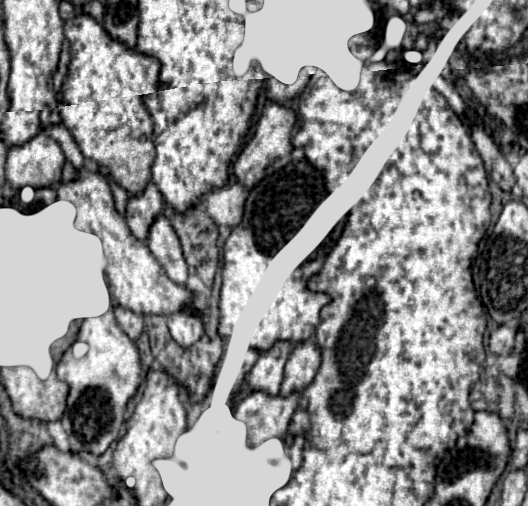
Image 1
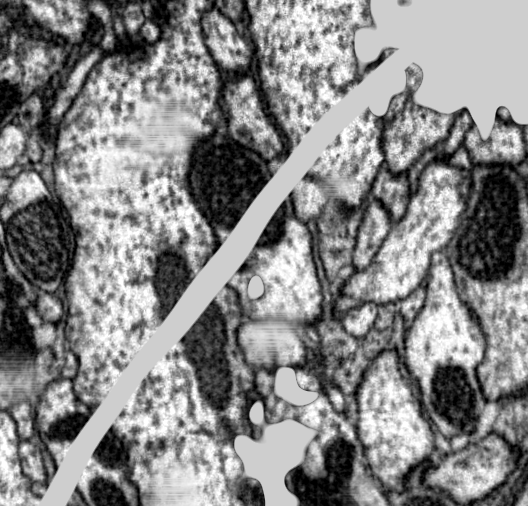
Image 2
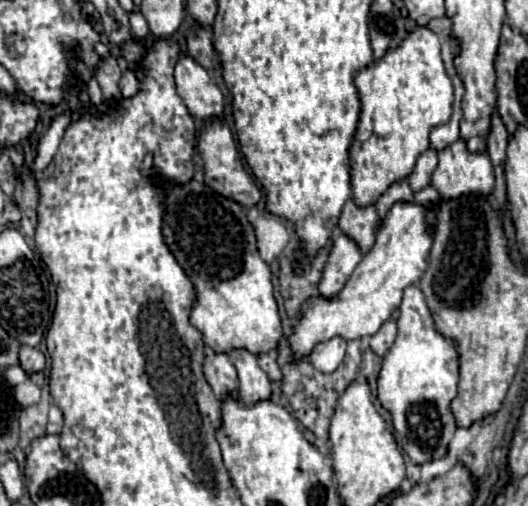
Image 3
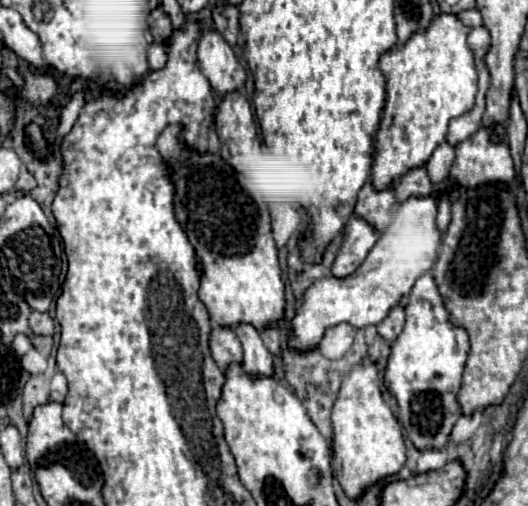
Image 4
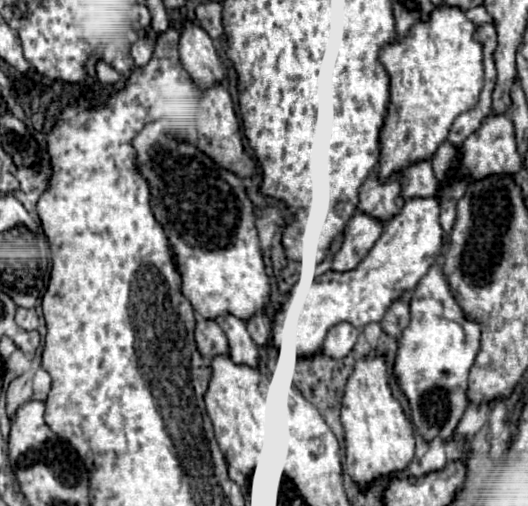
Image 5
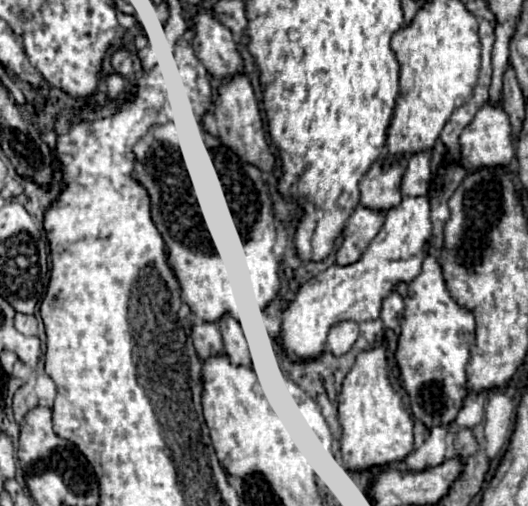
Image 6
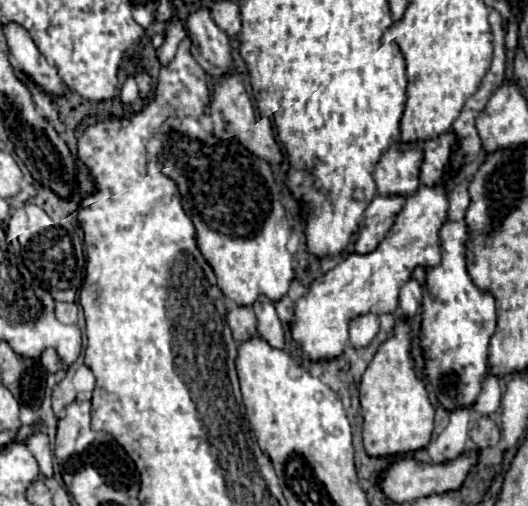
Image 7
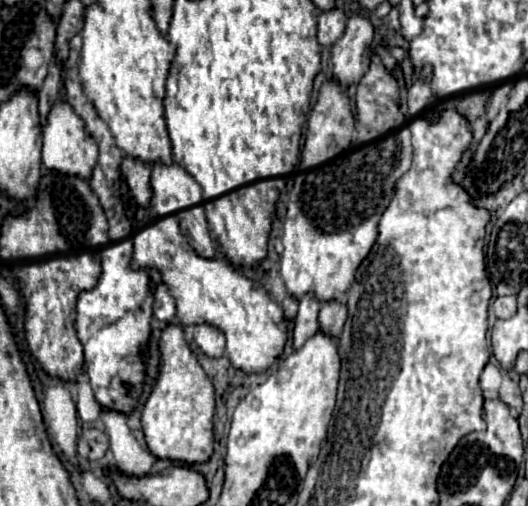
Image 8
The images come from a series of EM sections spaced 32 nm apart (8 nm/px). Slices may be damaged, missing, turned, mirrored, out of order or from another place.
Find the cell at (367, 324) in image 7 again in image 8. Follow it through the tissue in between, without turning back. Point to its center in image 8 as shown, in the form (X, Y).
(210, 340)

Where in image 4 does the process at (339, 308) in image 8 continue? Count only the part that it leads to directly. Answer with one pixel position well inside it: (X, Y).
(225, 348)

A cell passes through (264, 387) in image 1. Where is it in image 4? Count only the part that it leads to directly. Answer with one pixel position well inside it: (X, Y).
(259, 361)

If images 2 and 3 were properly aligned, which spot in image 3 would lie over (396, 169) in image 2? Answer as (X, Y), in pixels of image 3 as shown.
(362, 205)

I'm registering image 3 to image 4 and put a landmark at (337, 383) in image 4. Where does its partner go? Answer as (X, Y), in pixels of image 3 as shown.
(333, 398)

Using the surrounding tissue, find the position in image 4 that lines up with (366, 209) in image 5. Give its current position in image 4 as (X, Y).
(364, 212)

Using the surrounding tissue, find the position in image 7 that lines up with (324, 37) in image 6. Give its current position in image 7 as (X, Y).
(308, 44)

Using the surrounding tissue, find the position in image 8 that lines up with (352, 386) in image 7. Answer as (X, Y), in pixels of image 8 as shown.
(224, 394)

